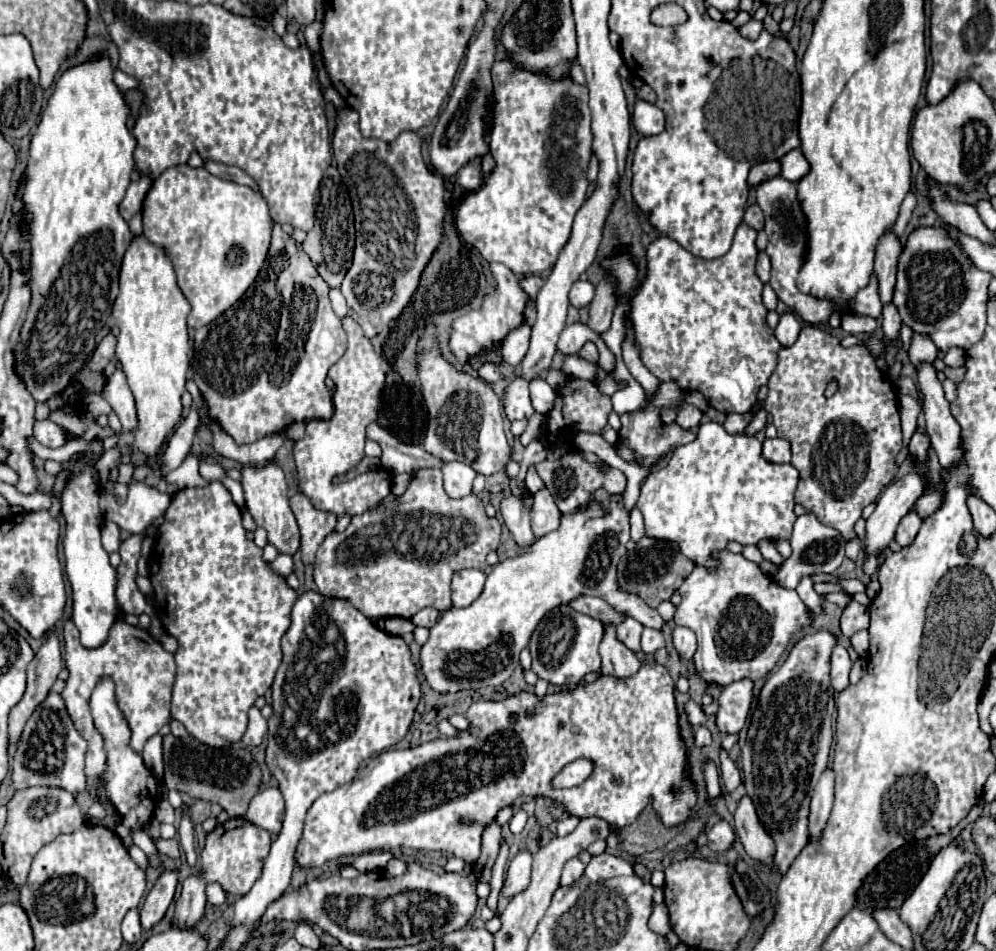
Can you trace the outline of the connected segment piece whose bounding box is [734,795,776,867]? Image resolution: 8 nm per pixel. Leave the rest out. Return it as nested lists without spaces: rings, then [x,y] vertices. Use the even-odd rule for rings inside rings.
[[[744,795],[738,803],[738,809],[734,815],[734,827],[736,827],[738,839],[742,841],[746,853],[754,861],[772,867],[776,845],[774,845],[774,839],[770,837],[770,833],[766,833],[764,825],[758,821],[756,809],[748,795]]]

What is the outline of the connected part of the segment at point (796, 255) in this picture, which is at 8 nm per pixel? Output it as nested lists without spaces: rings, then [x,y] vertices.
[[[780,175],[770,177],[756,187],[756,199],[766,217],[764,231],[770,237],[766,253],[772,261],[772,279],[770,279],[772,289],[806,323],[812,323],[812,325],[828,323],[828,317],[832,315],[836,305],[832,301],[816,301],[814,297],[800,293],[796,287],[796,273],[798,273],[798,269],[804,261],[804,253],[806,253],[806,219],[800,211],[798,199],[796,199],[796,183],[786,181]]]

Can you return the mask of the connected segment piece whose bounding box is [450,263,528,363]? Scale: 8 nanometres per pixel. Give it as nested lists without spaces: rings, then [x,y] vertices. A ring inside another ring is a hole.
[[[490,263],[490,271],[498,283],[496,291],[484,299],[480,311],[470,311],[464,317],[458,317],[454,321],[450,349],[454,351],[454,355],[460,363],[468,361],[482,349],[498,345],[508,335],[508,331],[512,331],[524,323],[524,305],[528,303],[528,295],[518,287],[518,277],[510,269],[506,269],[506,265],[502,265],[502,263]]]

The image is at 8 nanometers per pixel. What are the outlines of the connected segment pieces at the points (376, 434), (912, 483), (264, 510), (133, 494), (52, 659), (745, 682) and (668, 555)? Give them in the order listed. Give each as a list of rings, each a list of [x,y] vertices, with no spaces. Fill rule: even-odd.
[[[370,423],[366,429],[366,437],[376,441],[382,447],[382,465],[390,473],[408,473],[414,475],[424,467],[442,467],[446,461],[426,453],[420,445],[402,443],[398,437],[382,429],[378,423]]]
[[[910,473],[884,489],[882,497],[876,501],[876,511],[866,519],[866,557],[880,557],[888,549],[894,541],[898,523],[922,493],[924,481],[918,473]]]
[[[274,459],[266,461],[262,467],[242,465],[242,487],[244,487],[246,507],[254,517],[256,525],[268,531],[268,541],[278,549],[278,553],[294,555],[296,549],[300,547],[300,531],[294,519],[294,513],[288,505],[288,487],[286,487],[282,467]]]
[[[132,479],[128,483],[126,503],[119,506],[112,494],[103,492],[99,505],[104,518],[114,521],[120,529],[126,529],[130,533],[142,533],[160,515],[164,515],[170,499],[172,497],[168,493],[158,491],[154,485]]]
[[[50,633],[40,647],[40,651],[34,655],[34,659],[28,665],[28,687],[20,703],[10,711],[8,721],[8,737],[10,745],[18,743],[22,729],[34,709],[48,697],[54,681],[58,679],[58,673],[62,669],[62,655],[60,655],[60,643]]]
[[[742,679],[724,687],[722,695],[718,697],[720,711],[716,715],[716,725],[720,731],[738,733],[744,727],[754,699],[752,691],[754,691],[752,679]]]
[[[642,537],[636,543],[636,553],[630,555],[626,561],[620,561],[620,565],[618,565],[618,587],[626,593],[634,593],[634,595],[642,597],[650,607],[658,607],[662,601],[668,601],[674,591],[680,589],[682,581],[692,573],[692,569],[694,569],[692,561],[688,561],[680,553],[678,545],[674,545],[674,543],[668,545],[666,541]],[[648,575],[654,575],[654,577],[648,577]]]

